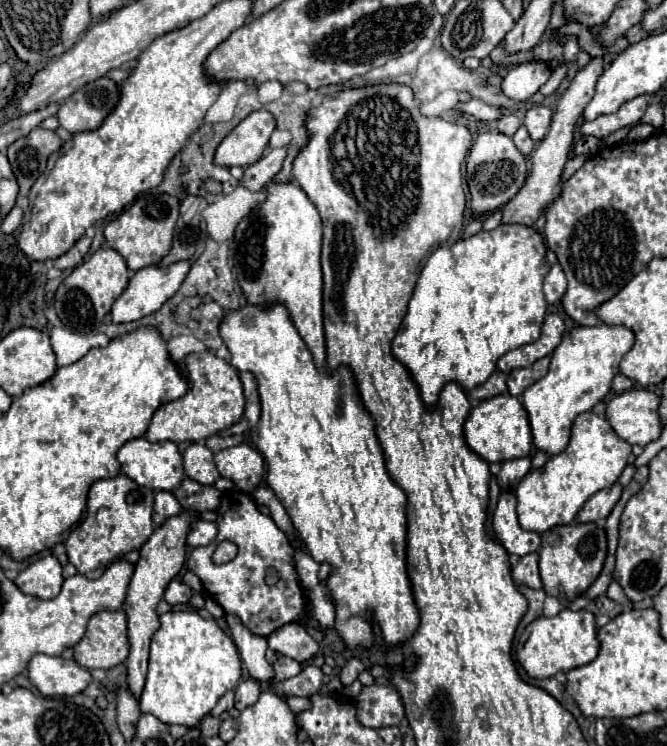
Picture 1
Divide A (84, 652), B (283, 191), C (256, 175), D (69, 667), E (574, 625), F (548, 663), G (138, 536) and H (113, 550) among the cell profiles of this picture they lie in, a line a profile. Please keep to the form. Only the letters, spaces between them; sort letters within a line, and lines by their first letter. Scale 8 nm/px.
A
B
C
D
E F
G H

